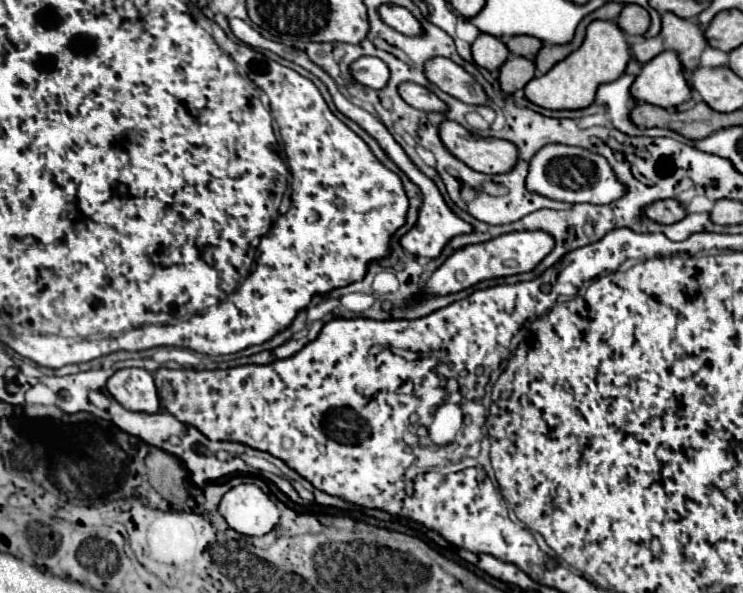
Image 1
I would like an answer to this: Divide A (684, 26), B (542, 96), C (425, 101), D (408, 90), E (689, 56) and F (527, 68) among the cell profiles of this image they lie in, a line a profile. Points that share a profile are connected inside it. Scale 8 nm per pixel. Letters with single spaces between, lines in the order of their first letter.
A E
B
C D
F

